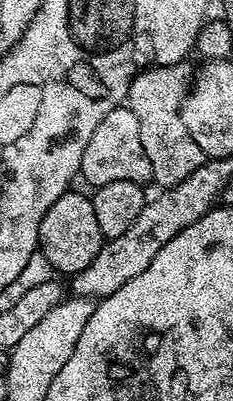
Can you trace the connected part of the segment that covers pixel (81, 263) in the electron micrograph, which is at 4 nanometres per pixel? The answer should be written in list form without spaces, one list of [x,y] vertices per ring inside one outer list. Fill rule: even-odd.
[[[68,191],[48,207],[44,219],[40,223],[40,235],[38,236],[38,248],[48,259],[48,263],[54,268],[55,274],[73,275],[84,271],[96,259],[101,251],[104,238],[100,231],[100,223],[96,223],[96,211],[94,202],[89,196],[82,193]]]

